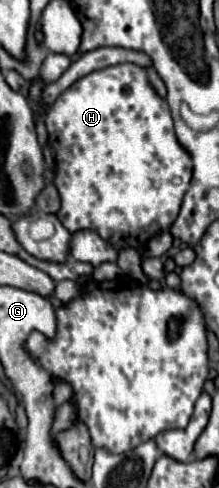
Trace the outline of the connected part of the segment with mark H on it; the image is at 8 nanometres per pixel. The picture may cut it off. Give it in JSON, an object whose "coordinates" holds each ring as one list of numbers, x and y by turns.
{"coordinates":[[121,63,93,71,63,91,45,115,47,133,55,149,55,187,61,195,59,221,71,231,95,231,117,249,147,249,147,241,175,221,187,193,193,161,173,131,169,105,153,89,147,71,135,63]]}

